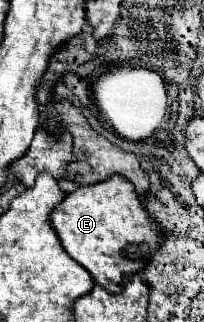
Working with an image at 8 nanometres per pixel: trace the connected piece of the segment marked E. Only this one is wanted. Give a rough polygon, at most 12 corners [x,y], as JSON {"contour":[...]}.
{"contour":[[112,175],[52,211],[66,253],[114,295],[160,225]]}

